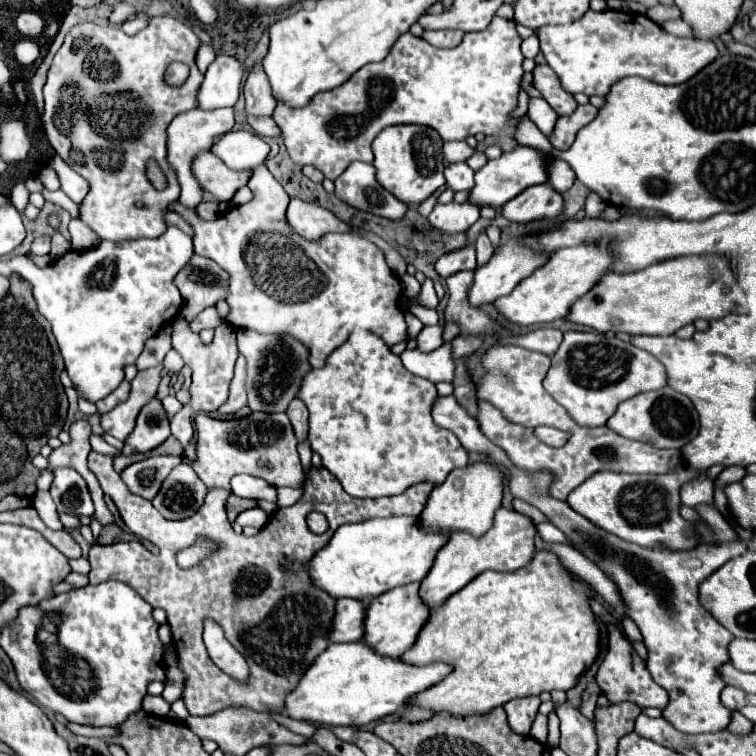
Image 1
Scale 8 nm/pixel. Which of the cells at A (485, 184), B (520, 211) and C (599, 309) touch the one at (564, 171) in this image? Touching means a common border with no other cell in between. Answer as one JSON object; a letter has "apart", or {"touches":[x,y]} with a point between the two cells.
{"A":{"touches":[546,169]},"B":{"touches":[553,188]},"C":"apart"}

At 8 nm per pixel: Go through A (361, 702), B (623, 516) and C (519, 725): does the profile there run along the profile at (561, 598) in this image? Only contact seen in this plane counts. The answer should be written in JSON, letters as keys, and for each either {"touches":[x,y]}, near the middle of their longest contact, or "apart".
{"A":{"touches":[426,665]},"B":"apart","C":{"touches":[521,697]}}

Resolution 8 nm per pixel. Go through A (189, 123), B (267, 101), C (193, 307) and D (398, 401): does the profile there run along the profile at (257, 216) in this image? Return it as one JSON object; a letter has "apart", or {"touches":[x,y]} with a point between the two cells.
{"A":{"touches":[185,205]},"B":"apart","C":{"touches":[219,267]},"D":{"touches":[347,340]}}

